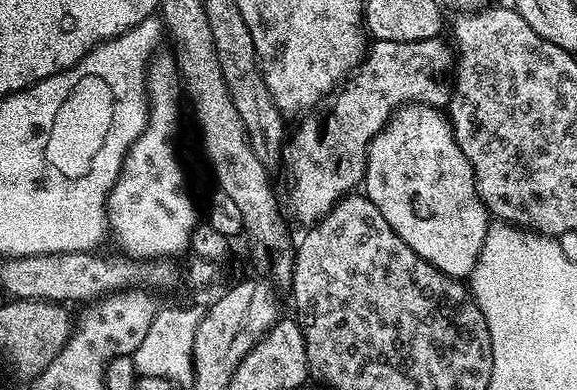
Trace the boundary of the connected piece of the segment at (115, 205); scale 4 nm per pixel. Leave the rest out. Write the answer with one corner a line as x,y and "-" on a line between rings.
154,54
149,61
149,123
145,132
129,147
129,153
117,172
117,184
111,189
105,208
109,214
111,243
130,259
173,259
190,250
192,233
199,224
197,207
189,196
185,167
177,152
177,126
183,111
183,84
172,54

